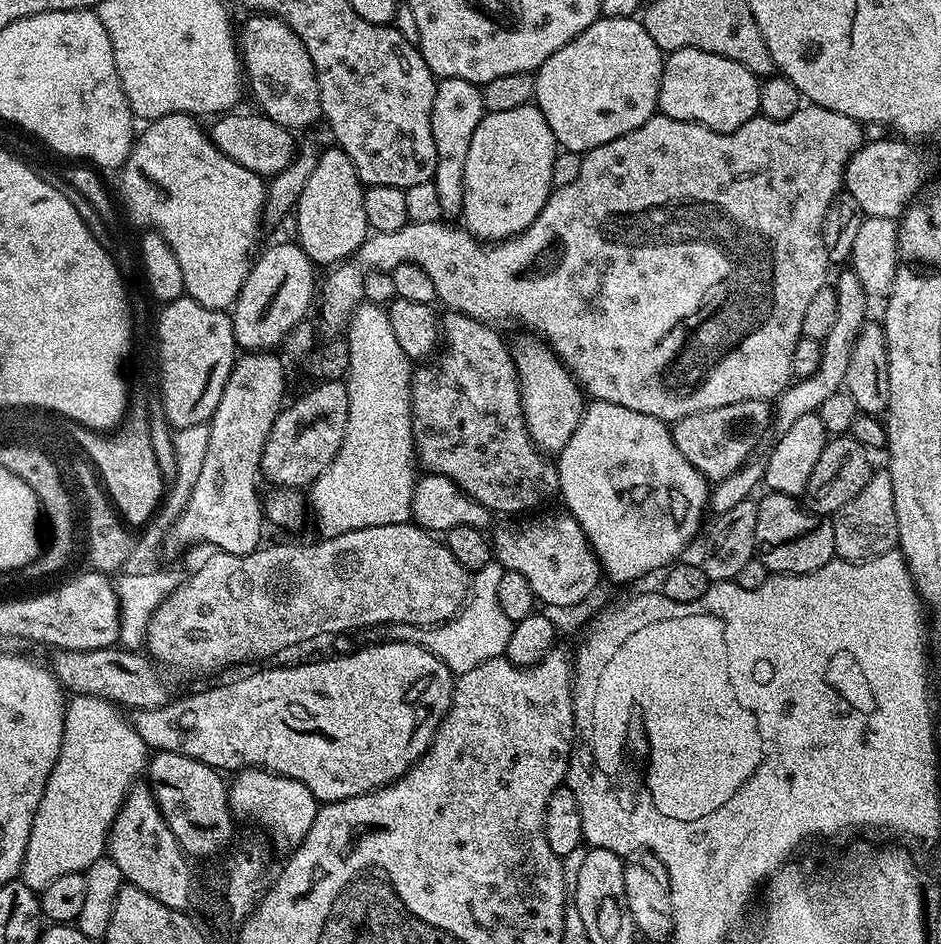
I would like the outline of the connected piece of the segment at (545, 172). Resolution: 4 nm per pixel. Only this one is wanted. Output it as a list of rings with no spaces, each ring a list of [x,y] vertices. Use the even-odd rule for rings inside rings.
[[[532,104],[485,114],[466,154],[463,227],[481,242],[509,240],[526,231],[554,190],[552,171],[557,151],[546,118]]]

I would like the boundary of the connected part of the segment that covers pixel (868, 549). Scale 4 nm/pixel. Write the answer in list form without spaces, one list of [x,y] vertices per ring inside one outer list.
[[[887,470],[873,471],[870,482],[831,517],[836,556],[841,560],[873,560],[898,545],[898,517],[894,515],[894,482]]]

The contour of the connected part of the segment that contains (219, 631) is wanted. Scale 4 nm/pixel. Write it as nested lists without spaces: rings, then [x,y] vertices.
[[[415,522],[366,526],[358,530],[350,530],[346,534],[325,536],[317,541],[317,544],[265,543],[250,554],[213,551],[211,553],[213,556],[189,580],[182,581],[173,592],[171,589],[158,606],[158,610],[154,610],[148,623],[148,629],[144,632],[147,655],[165,669],[173,668],[176,672],[189,672],[192,676],[200,676],[203,672],[220,672],[227,664],[244,664],[247,660],[264,660],[267,656],[276,656],[279,652],[294,647],[295,644],[304,644],[307,640],[318,639],[319,636],[332,636],[335,632],[348,632],[351,628],[372,628],[375,624],[392,624],[391,626],[446,624],[459,612],[460,607],[468,599],[470,574],[462,566],[462,562],[458,562],[458,558],[450,554],[447,543],[443,539],[437,538],[425,528],[418,527]]]

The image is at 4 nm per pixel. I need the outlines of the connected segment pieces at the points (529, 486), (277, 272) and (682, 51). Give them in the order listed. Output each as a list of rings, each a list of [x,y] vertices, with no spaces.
[[[448,310],[443,313],[442,347],[439,349],[438,355],[427,362],[421,363],[412,373],[412,437],[416,439],[416,458],[419,467],[421,469],[424,467],[423,471],[425,473],[450,478],[470,498],[474,498],[474,502],[486,506],[489,512],[493,514],[499,514],[499,512],[528,514],[539,509],[536,508],[539,504],[544,504],[547,500],[553,499],[555,501],[557,499],[560,490],[560,471],[556,468],[555,463],[545,453],[541,452],[530,438],[526,418],[522,410],[520,383],[516,373],[516,363],[512,357],[512,348],[496,332],[499,331],[493,325],[478,322],[461,312]]]
[[[292,240],[280,242],[262,252],[263,250],[253,261],[252,268],[247,274],[246,282],[243,283],[231,313],[232,329],[237,345],[247,351],[267,351],[281,345],[286,333],[307,317],[306,312],[311,302],[313,305],[318,284],[318,280],[316,282],[314,278],[316,266],[309,256],[301,250],[299,243]]]
[[[679,48],[676,52],[667,53],[664,69],[662,70],[662,82],[660,83],[660,103],[659,111],[665,116],[674,118],[675,120],[692,120],[696,124],[706,126],[715,132],[733,132],[738,130],[738,126],[742,126],[746,122],[750,122],[758,115],[760,110],[760,80],[750,70],[746,70],[746,66],[742,66],[738,62],[734,62],[725,56],[718,54],[710,54],[706,50],[694,50],[693,48]]]

